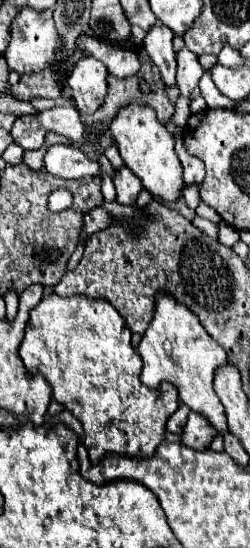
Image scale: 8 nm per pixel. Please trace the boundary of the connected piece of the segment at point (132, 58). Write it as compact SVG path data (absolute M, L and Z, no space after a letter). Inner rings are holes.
M82 33L76 41L76 51L84 53L84 55L90 55L98 61L102 61L106 67L108 67L108 73L112 73L114 77L118 79L126 79L126 77L132 77L140 71L142 63L140 63L140 57L136 51L132 49L122 49L118 45L110 45L110 43L104 43L100 39L96 39L94 35L86 35Z

